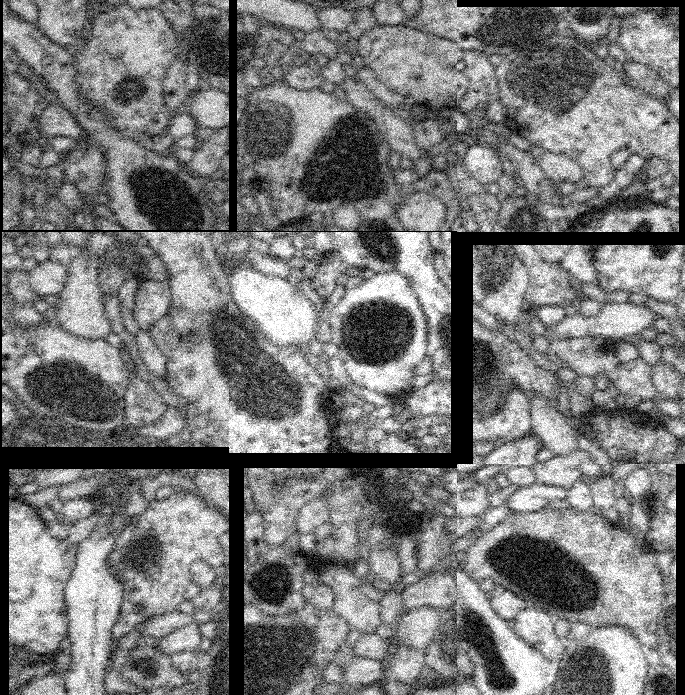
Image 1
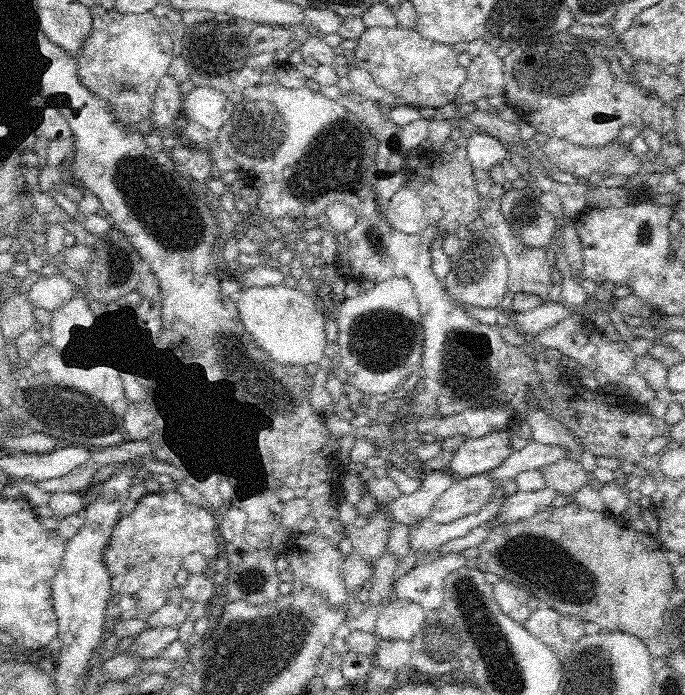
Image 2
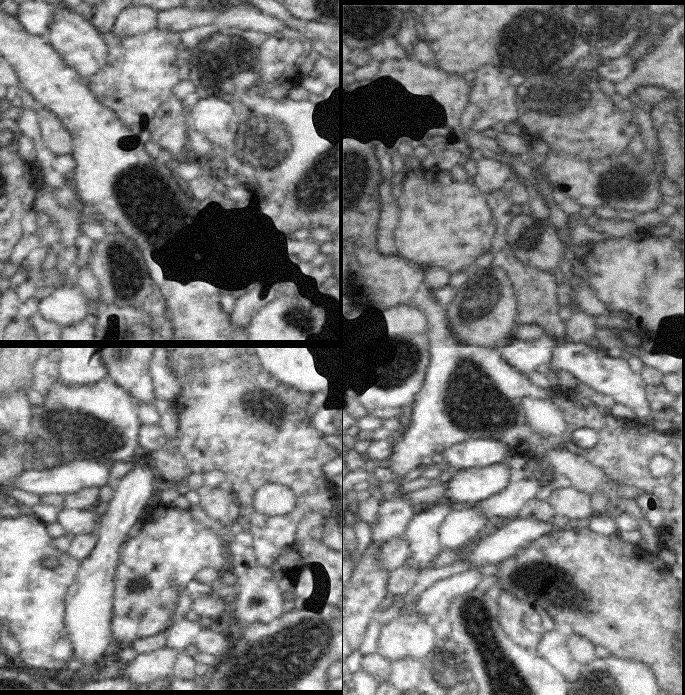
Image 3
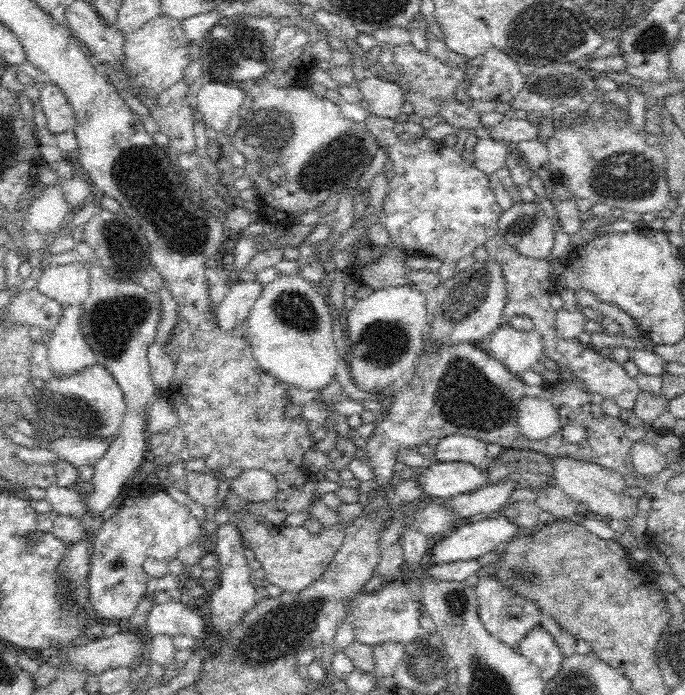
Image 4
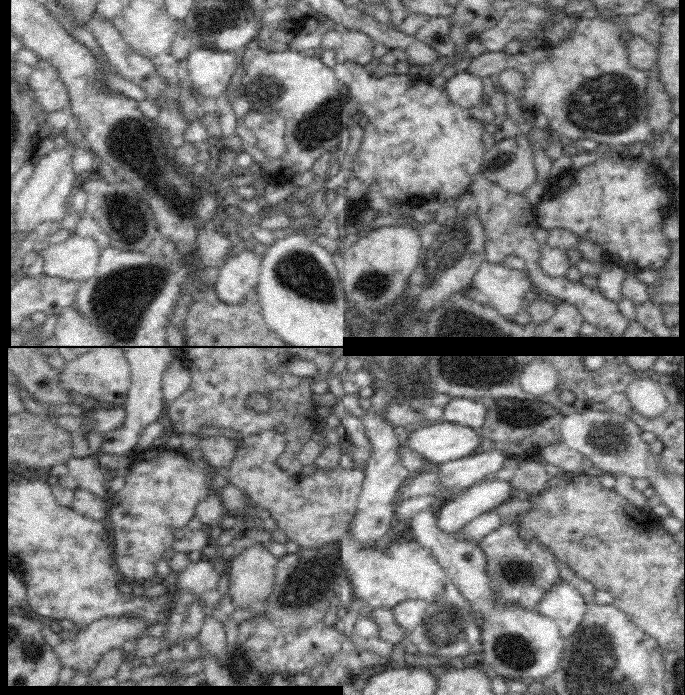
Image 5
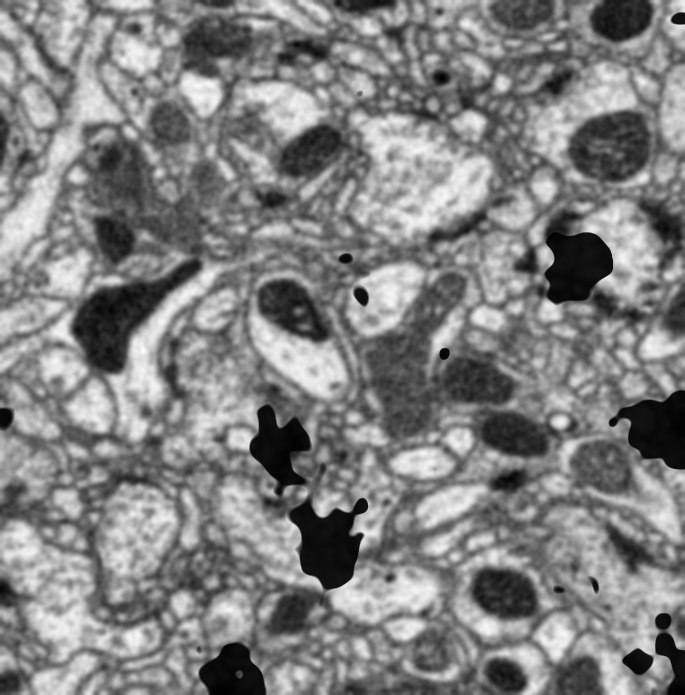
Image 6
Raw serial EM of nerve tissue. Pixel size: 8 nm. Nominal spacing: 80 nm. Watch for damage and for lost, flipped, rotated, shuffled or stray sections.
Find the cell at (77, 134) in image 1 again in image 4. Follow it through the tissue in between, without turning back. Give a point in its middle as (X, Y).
(60, 119)

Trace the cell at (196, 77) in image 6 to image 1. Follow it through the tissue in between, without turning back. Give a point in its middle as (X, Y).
(208, 108)

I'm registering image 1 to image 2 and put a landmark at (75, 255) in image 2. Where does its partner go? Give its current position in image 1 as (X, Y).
(77, 238)

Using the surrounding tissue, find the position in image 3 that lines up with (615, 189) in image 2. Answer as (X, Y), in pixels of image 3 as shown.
(626, 218)

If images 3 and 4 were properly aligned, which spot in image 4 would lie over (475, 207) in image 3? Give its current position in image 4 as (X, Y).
(476, 195)

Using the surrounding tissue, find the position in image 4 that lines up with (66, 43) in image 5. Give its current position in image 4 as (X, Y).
(76, 63)

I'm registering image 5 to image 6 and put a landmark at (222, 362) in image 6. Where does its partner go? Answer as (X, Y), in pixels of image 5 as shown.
(238, 335)

